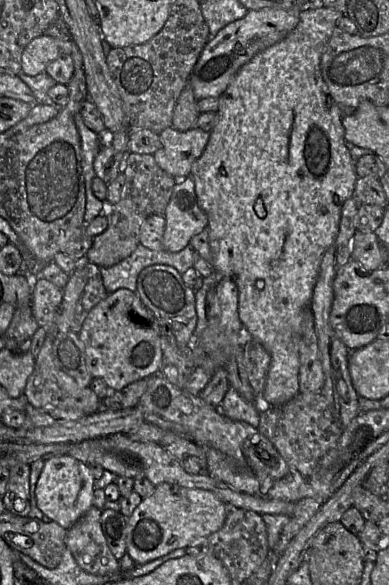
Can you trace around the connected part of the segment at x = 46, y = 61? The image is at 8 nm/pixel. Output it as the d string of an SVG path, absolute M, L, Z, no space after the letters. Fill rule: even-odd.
M40 35L23 49L22 72L28 76L37 76L45 72L47 66L56 60L59 54L55 39L48 35Z

